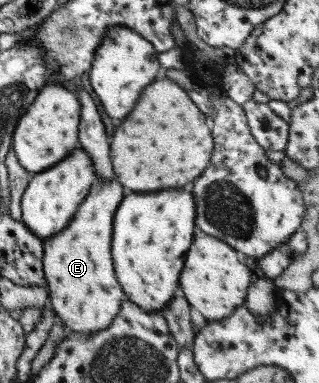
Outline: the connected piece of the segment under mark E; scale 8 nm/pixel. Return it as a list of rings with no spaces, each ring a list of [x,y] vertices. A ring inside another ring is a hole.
[[[95,181],[89,195],[81,201],[77,211],[69,220],[69,223],[55,235],[49,236],[42,241],[42,272],[46,279],[48,291],[48,307],[63,322],[65,331],[79,334],[81,337],[90,336],[96,331],[104,330],[113,317],[117,315],[120,303],[126,298],[119,283],[115,281],[115,273],[111,267],[111,219],[121,201],[121,185],[117,181]]]

